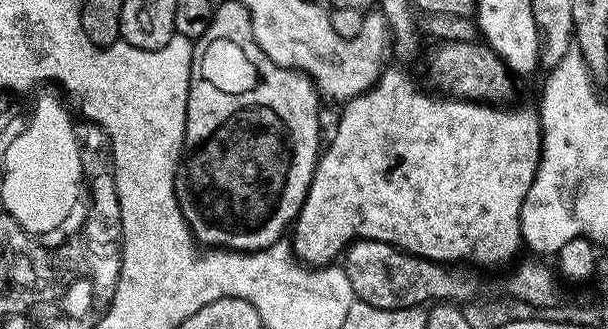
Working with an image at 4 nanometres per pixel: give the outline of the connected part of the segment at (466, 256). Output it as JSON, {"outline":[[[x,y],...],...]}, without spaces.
{"outline":[[[388,66],[381,72],[378,82],[369,92],[363,92],[362,95],[355,96],[354,99],[343,105],[344,113],[341,114],[340,121],[336,124],[336,133],[333,134],[329,144],[327,141],[326,147],[320,153],[320,159],[316,162],[316,169],[312,175],[304,204],[301,206],[290,232],[290,243],[297,260],[308,266],[323,265],[325,263],[324,256],[337,255],[336,257],[339,257],[347,245],[359,239],[381,240],[396,248],[401,248],[403,252],[409,252],[412,256],[421,256],[427,260],[467,262],[472,266],[481,264],[484,268],[492,268],[495,264],[509,263],[508,265],[511,265],[517,259],[516,251],[521,251],[522,248],[520,239],[522,202],[534,182],[534,174],[540,165],[539,111],[535,107],[493,106],[474,100],[457,100],[443,94],[428,92],[423,92],[416,85],[415,78],[406,69]]]}

